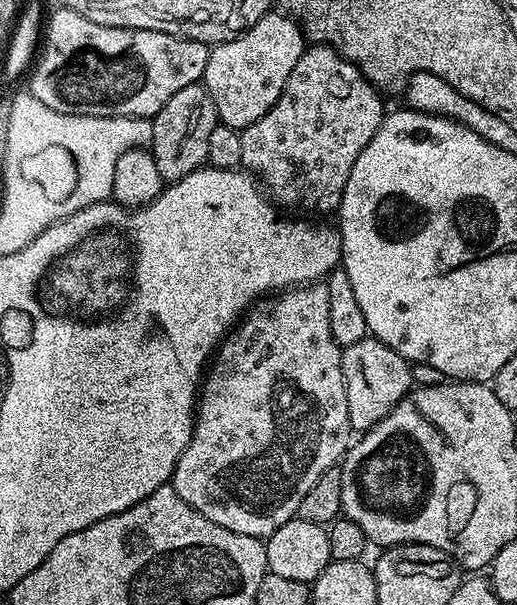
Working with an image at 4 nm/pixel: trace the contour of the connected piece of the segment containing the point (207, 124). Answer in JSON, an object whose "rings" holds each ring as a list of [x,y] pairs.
{"rings":[[[200,83],[181,88],[174,96],[165,100],[165,108],[151,119],[151,155],[155,158],[157,172],[161,172],[164,183],[180,182],[189,172],[199,169],[207,162],[209,136],[213,128],[220,125],[217,108],[206,87]]]}

